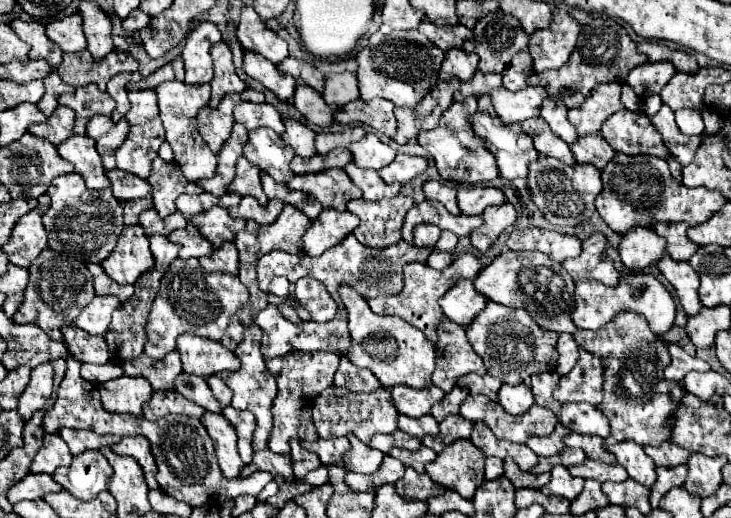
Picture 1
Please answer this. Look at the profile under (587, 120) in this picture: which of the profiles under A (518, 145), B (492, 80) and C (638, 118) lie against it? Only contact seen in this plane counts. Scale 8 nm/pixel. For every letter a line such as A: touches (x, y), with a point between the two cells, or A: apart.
A: apart
B: apart
C: touches (609, 117)

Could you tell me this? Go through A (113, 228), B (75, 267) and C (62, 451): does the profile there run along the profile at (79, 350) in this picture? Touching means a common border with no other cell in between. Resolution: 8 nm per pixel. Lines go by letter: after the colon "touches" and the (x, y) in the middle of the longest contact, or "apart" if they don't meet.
A: apart
B: touches (61, 329)
C: apart

